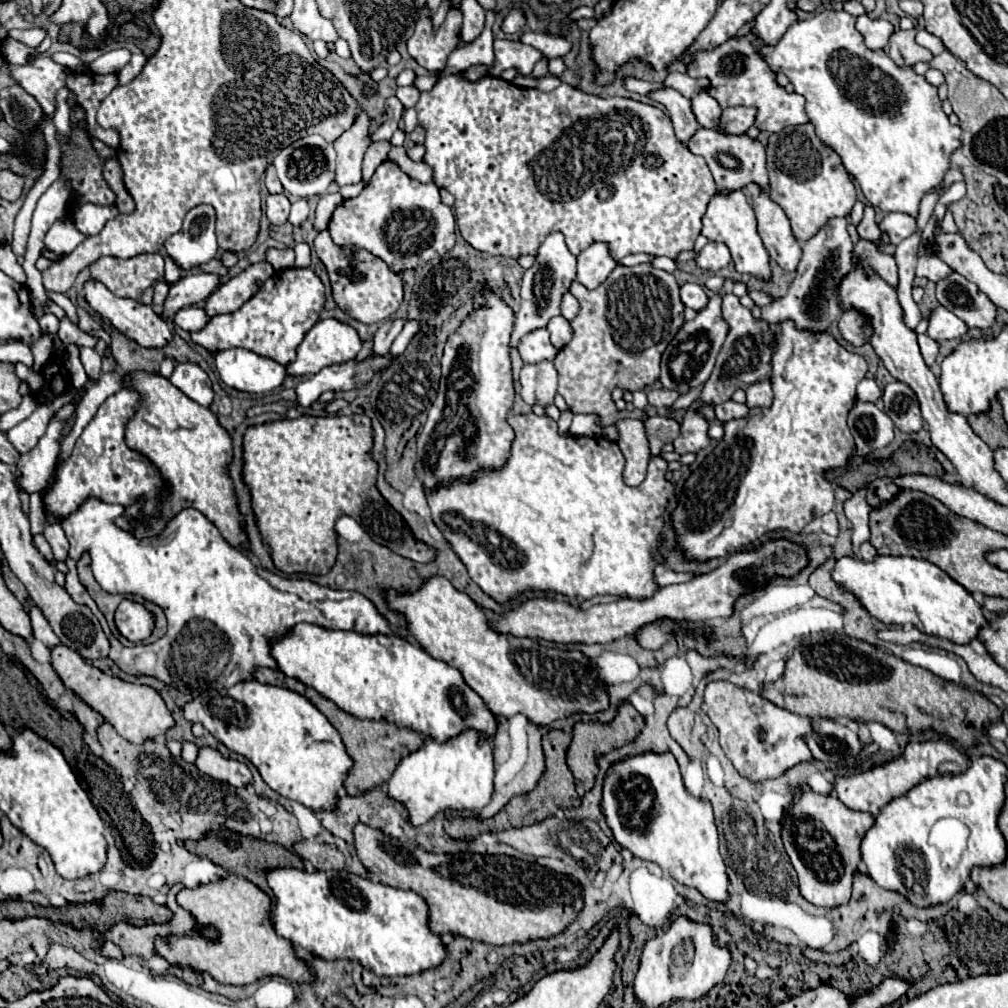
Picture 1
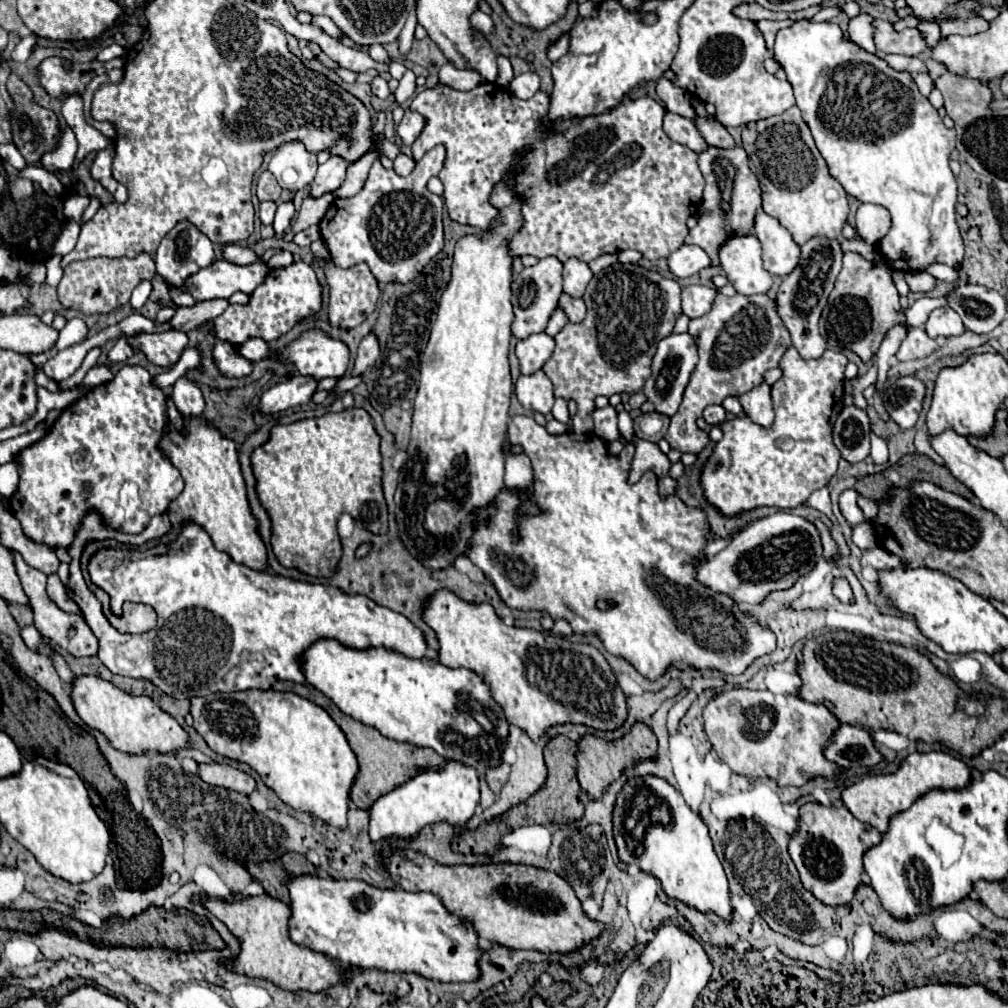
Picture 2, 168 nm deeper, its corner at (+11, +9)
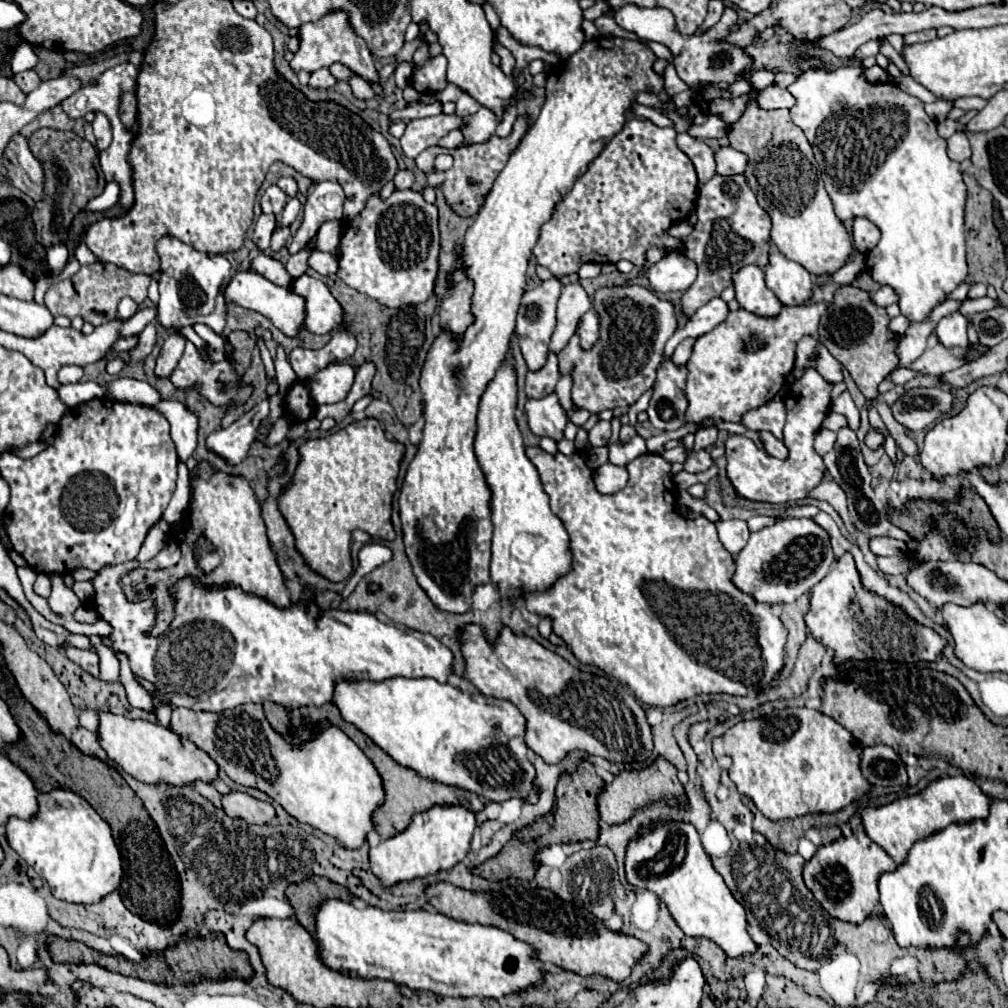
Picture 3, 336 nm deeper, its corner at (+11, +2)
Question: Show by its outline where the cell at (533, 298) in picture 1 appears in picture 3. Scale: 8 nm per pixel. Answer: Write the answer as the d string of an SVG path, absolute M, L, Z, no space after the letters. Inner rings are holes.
M552 278L552 280L544 280L540 286L536 286L532 290L526 290L522 296L522 304L520 304L520 312L518 312L518 324L516 324L516 336L520 342L522 356L524 356L530 370L544 366L550 336L552 336L554 326L556 326L556 302L558 302L560 290L562 290L560 280Z

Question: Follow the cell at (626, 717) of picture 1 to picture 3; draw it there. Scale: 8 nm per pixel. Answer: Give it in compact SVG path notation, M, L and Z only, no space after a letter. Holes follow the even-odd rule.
M658 756L648 768L642 770L622 770L612 784L604 784L604 788L598 792L598 814L606 824L618 824L620 820L626 820L632 810L638 806L644 806L652 800L686 800L682 794L682 782L678 778L678 770L662 756Z

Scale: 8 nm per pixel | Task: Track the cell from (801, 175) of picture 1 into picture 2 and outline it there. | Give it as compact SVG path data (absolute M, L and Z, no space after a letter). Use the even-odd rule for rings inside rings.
M796 105L780 115L744 125L740 145L748 153L750 169L760 181L764 211L776 217L798 245L820 235L840 239L848 219L848 195L828 173L826 161L816 149L810 129Z

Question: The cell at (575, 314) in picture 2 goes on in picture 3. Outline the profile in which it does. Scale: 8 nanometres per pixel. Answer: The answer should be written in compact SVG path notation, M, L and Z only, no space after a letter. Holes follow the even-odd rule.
M588 310L580 318L580 326L578 326L576 334L580 336L582 348L592 348L592 344L596 342L596 336L598 336L598 320L596 320L596 314L592 310Z

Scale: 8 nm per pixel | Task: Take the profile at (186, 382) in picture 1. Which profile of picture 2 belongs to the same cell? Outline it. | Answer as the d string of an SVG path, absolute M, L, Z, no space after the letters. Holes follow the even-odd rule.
M180 377L176 381L174 391L172 391L172 399L174 399L176 409L180 411L180 415L184 419L202 417L202 411L204 411L202 391L194 383L190 383L186 377Z

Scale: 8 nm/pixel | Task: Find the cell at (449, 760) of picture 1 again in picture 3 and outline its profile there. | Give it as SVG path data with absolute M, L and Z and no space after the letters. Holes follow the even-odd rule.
M436 804L426 812L414 814L406 830L370 848L370 868L382 880L382 884L408 882L418 876L434 874L442 868L452 868L456 862L464 860L474 828L476 814L470 808L462 804Z

